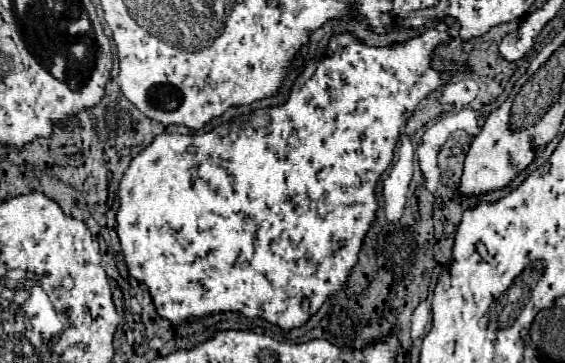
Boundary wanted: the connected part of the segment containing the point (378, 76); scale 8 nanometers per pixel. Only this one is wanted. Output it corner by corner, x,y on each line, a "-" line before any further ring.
439,22
434,28
424,30
420,36
406,42
394,42
392,46
366,46
352,34
334,34
328,42
326,54
318,60
318,70
306,82
294,82
288,100
282,106
266,106
256,110
256,122
246,122
242,130
228,126
220,136
220,126
208,134
158,134
150,146
146,146
138,156
132,158
124,178
120,180
118,200
120,208
116,212
116,232
122,244
124,262
130,276
142,280
152,296
156,312
160,318
170,320
172,324
184,324
190,318
206,318
216,312
238,312
246,318
262,318
270,324
280,326
282,330
292,330
304,326
312,314
348,282
348,276
358,262
362,240
376,220
378,202
376,202
376,182
382,172
390,166
394,148
398,144
400,128
408,122
414,108
430,92
448,82
448,70
432,70
434,50
440,44
448,44
448,26

